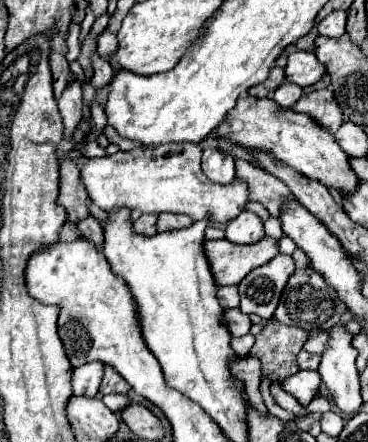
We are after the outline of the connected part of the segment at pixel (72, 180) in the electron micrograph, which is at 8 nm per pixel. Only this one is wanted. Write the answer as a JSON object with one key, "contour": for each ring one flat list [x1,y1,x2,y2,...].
{"contour":[[62,151,58,153,60,157,60,205,66,209,68,213,68,221,72,225,80,223,82,219,90,217,90,199,86,195,86,191,82,191,82,185,78,183,78,165,72,163,70,159,66,159,62,155]]}

